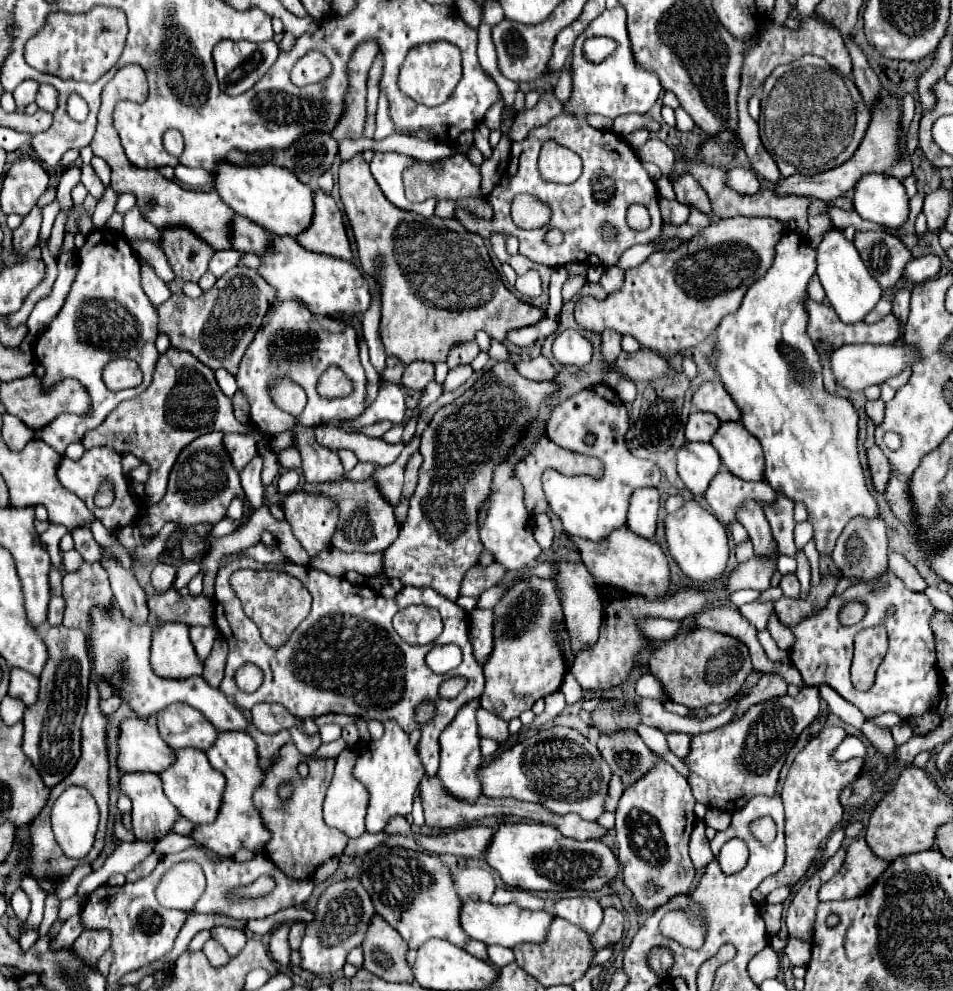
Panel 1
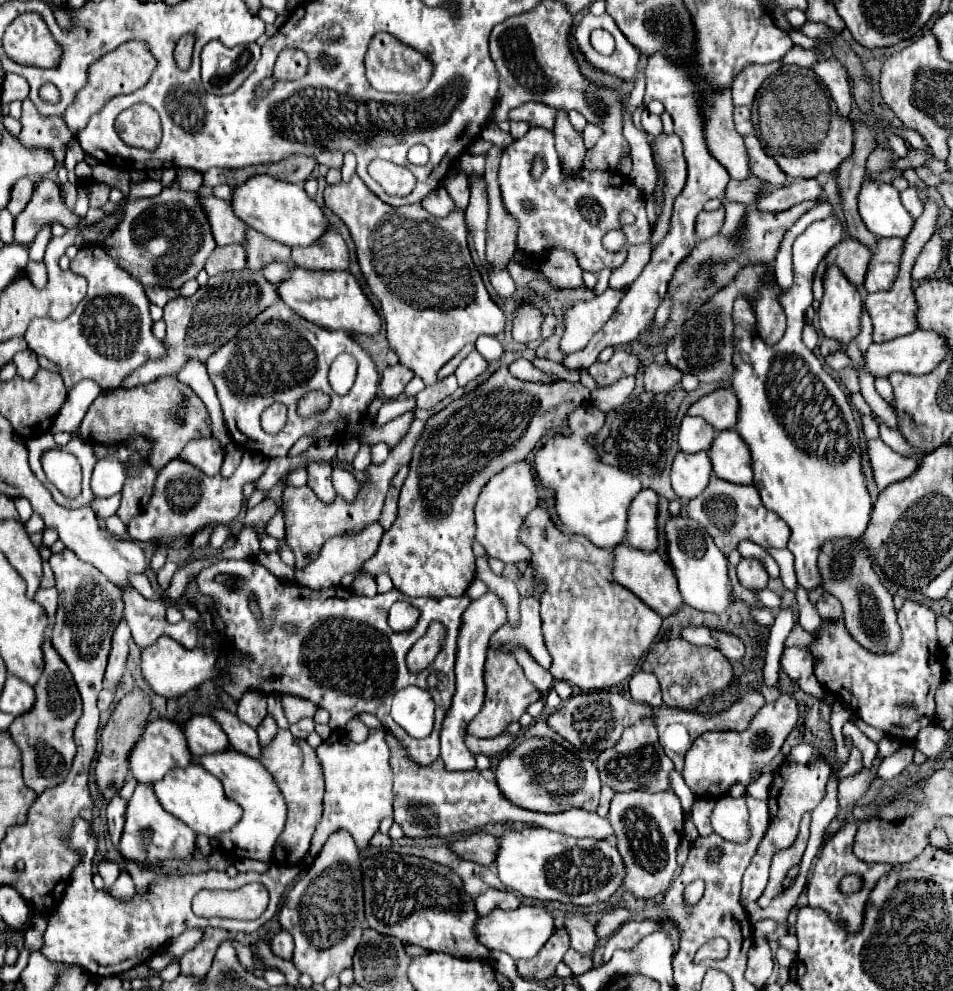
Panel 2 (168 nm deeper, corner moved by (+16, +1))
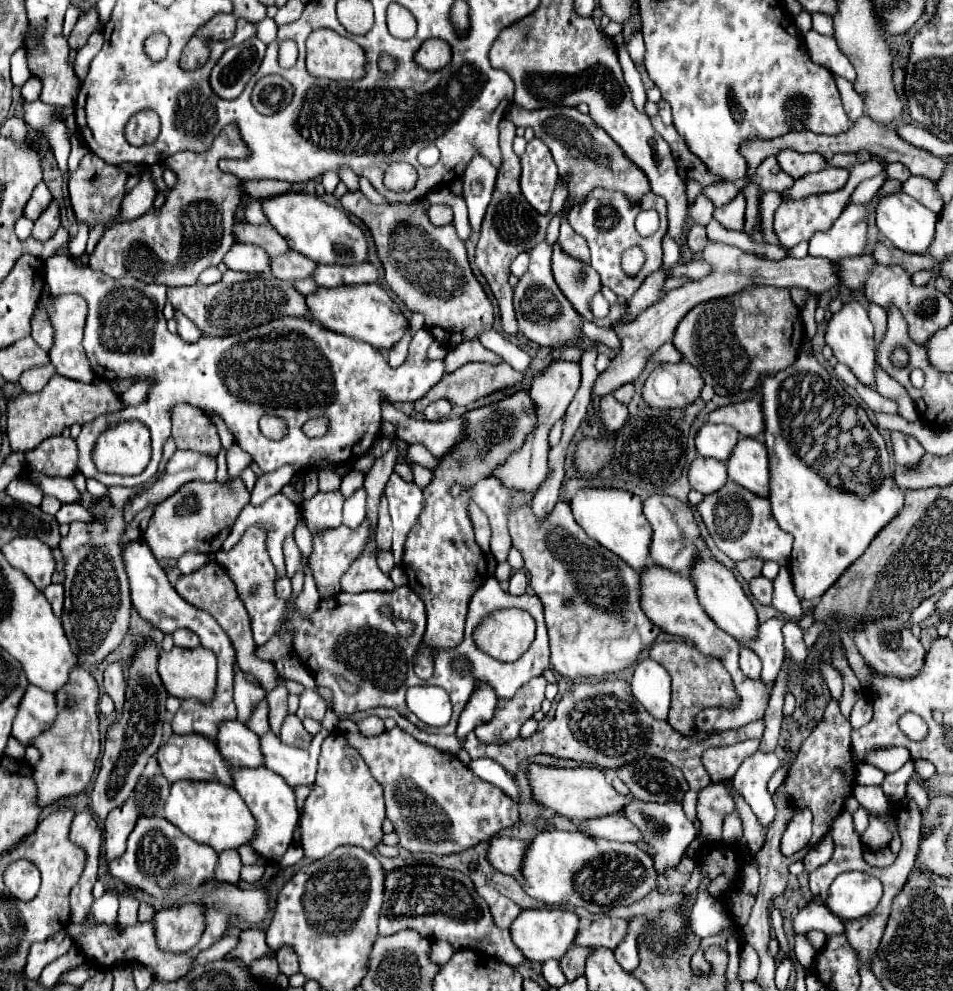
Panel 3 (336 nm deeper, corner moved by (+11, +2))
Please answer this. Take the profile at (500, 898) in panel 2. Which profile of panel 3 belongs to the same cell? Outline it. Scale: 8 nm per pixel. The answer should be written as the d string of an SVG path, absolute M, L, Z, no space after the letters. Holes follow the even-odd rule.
M499 897L493 905L491 905L491 913L493 913L493 919L495 919L495 925L501 927L501 929L509 929L513 919L519 915L519 905L513 903L511 899L507 897Z

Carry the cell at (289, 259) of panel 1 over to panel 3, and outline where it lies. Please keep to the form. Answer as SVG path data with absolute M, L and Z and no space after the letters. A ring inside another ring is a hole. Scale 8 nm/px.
M371 283L371 285L355 285L355 287L335 287L335 289L323 289L319 287L317 293L307 297L307 305L311 311L311 317L319 321L323 327L347 335L351 339L363 341L373 345L375 349L391 349L397 345L403 335L409 331L409 321L405 319L399 305L389 297L389 293Z

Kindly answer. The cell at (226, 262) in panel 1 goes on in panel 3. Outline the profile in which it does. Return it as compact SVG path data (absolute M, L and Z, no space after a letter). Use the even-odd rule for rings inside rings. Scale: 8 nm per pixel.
M237 243L227 255L225 255L225 265L231 271L245 271L245 273L261 273L267 271L271 263L271 257L263 247L257 245L241 245Z

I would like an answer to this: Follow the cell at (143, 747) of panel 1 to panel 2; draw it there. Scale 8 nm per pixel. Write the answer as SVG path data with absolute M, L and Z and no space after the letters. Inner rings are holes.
M150 720L148 724L144 724L144 732L140 734L140 740L132 746L132 752L128 754L128 766L132 776L138 782L146 782L146 784L160 780L174 766L188 766L190 762L192 762L192 754L188 752L182 728L172 720Z

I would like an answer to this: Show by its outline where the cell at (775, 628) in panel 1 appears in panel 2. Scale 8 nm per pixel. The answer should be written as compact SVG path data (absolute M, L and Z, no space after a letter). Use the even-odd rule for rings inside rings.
M794 624L794 628L792 628L790 636L786 638L784 646L808 646L812 640L814 640L812 634L808 634L800 624Z

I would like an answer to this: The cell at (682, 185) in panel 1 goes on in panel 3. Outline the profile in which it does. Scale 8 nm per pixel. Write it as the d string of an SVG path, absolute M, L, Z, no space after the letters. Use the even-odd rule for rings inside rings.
M633 33L629 39L627 39L627 51L631 55L631 59L635 63L641 63L643 61L643 55L645 55L645 47L643 47L643 39L641 39L641 33Z

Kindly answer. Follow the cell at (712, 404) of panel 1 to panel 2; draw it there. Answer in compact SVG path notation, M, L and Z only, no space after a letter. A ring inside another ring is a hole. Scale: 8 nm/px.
M718 388L706 396L702 396L698 402L694 402L688 408L690 416L702 416L708 420L718 432L730 430L736 424L738 418L738 400L732 390Z

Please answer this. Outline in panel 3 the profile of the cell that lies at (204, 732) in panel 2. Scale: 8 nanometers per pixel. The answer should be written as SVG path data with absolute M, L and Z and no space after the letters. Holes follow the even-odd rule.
M237 719L229 723L221 723L217 733L217 747L231 767L261 767L263 765L259 737L253 735L253 731L249 731Z

